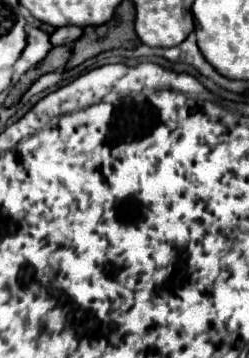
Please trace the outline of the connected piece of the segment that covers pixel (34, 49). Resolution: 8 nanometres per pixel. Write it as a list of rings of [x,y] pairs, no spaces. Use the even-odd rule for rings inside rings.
[[[29,26],[29,38],[27,38],[27,46],[23,50],[23,58],[29,60],[31,64],[37,64],[47,56],[47,52],[51,48],[53,48],[53,44],[49,40],[49,34],[41,28]]]

